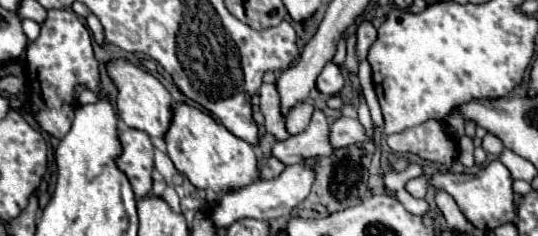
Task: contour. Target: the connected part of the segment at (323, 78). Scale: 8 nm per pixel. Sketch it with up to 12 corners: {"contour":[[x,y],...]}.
{"contour":[[328,62],[316,80],[324,96],[344,88],[340,66]]}

